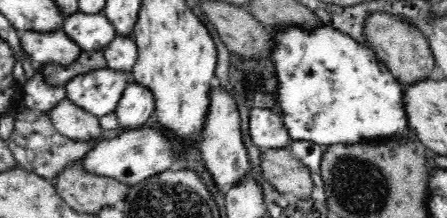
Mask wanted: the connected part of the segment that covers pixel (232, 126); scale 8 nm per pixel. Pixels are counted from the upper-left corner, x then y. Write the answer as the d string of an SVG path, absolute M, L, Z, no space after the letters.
M222 86L211 87L205 123L198 145L201 159L215 185L226 192L232 184L237 184L251 170L251 167L246 144L242 138L240 114L236 108L236 100L232 99L231 93L222 89Z

